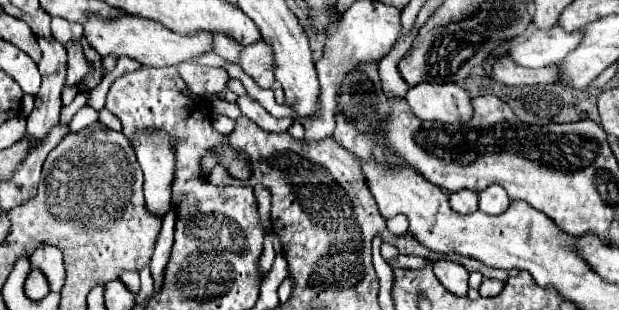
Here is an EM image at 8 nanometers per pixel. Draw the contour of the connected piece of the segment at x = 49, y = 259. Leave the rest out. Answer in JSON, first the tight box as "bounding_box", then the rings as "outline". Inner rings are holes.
{"bounding_box":[30,245,65,292],"outline":[[[40,245],[30,257],[31,268],[38,268],[49,281],[51,292],[60,292],[65,282],[62,252],[51,245]]]}

